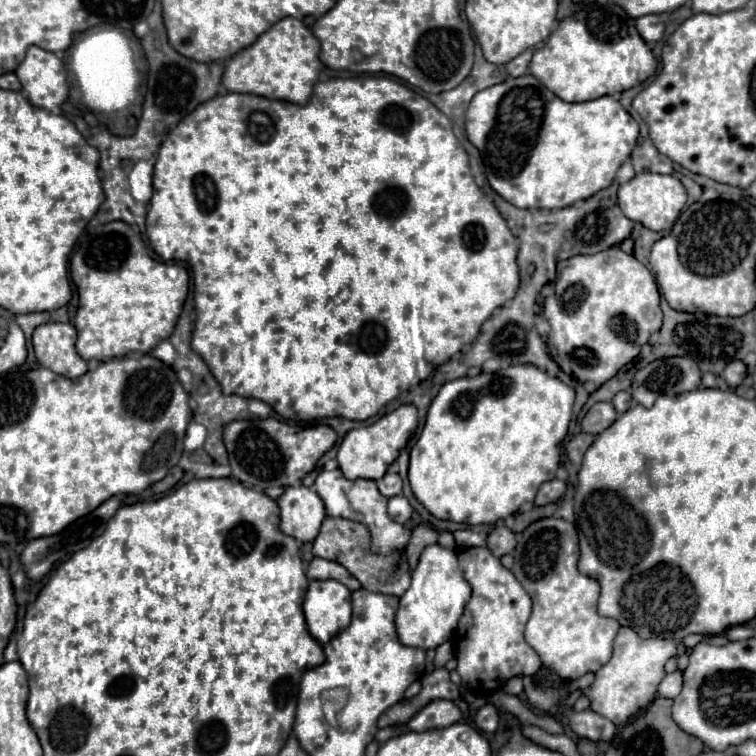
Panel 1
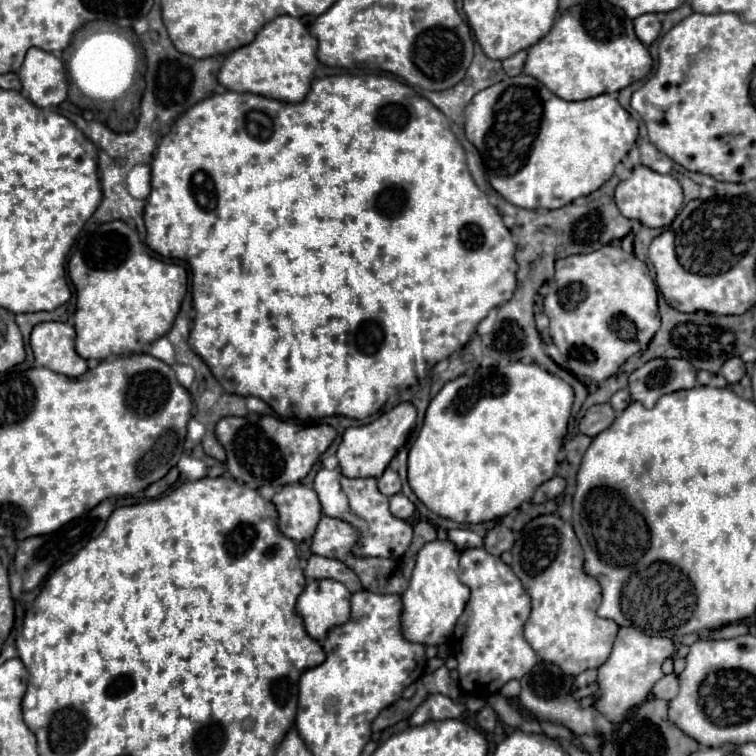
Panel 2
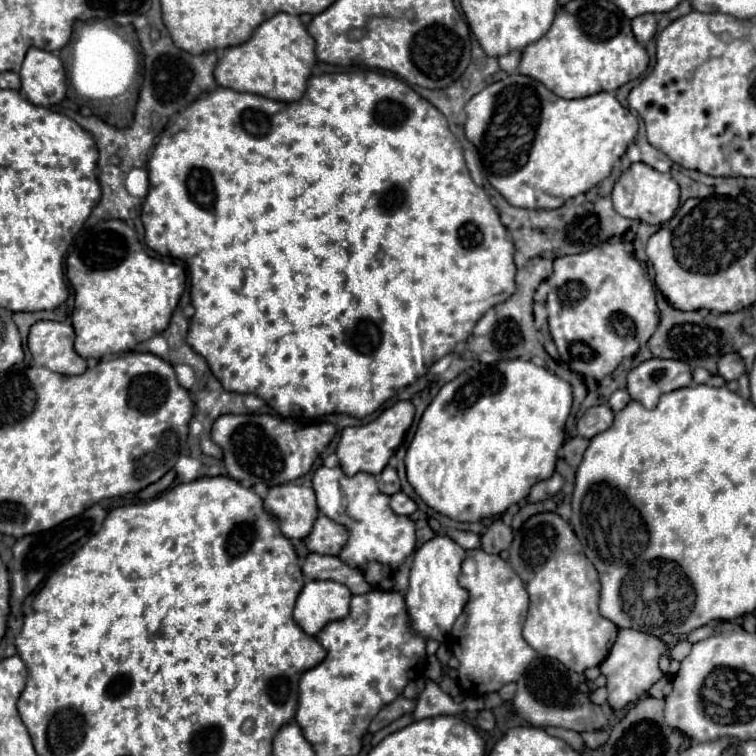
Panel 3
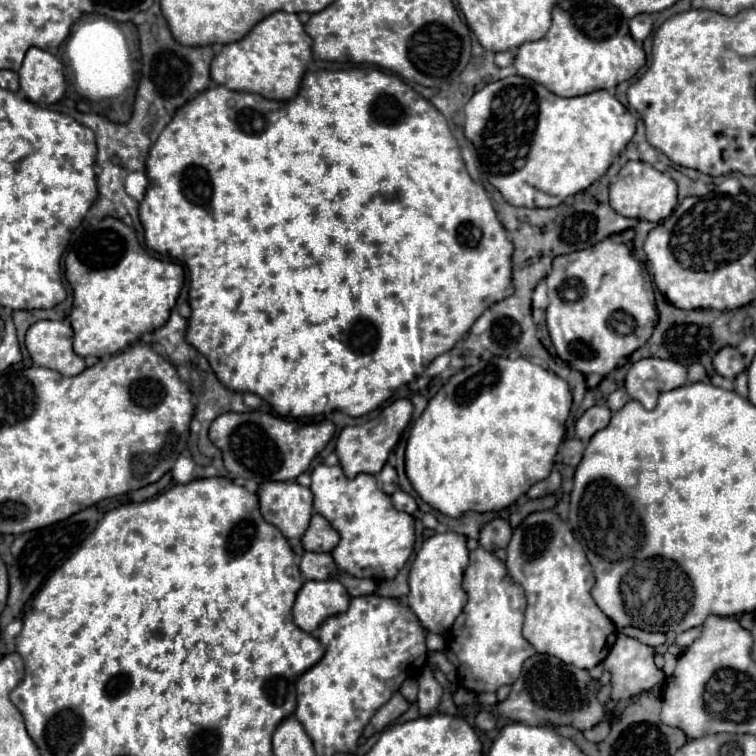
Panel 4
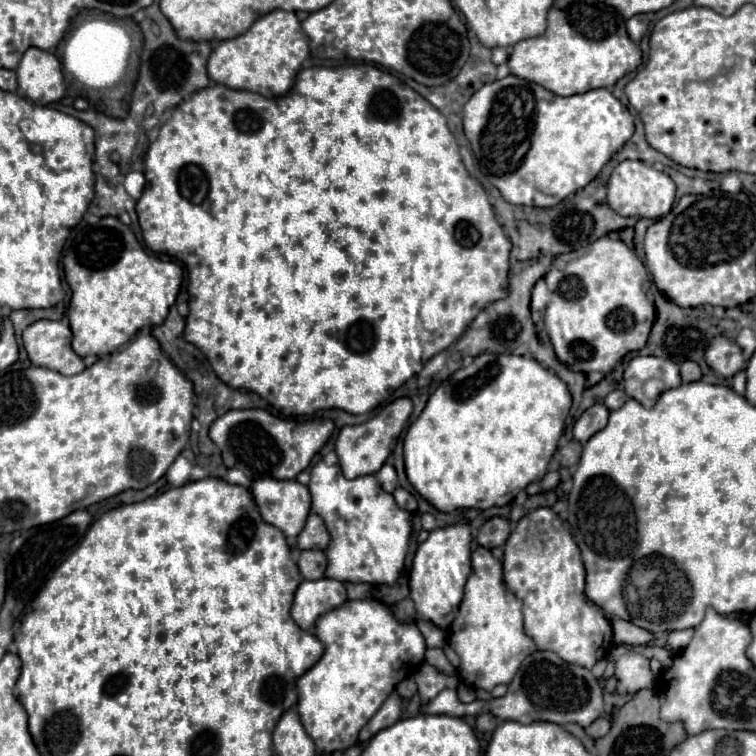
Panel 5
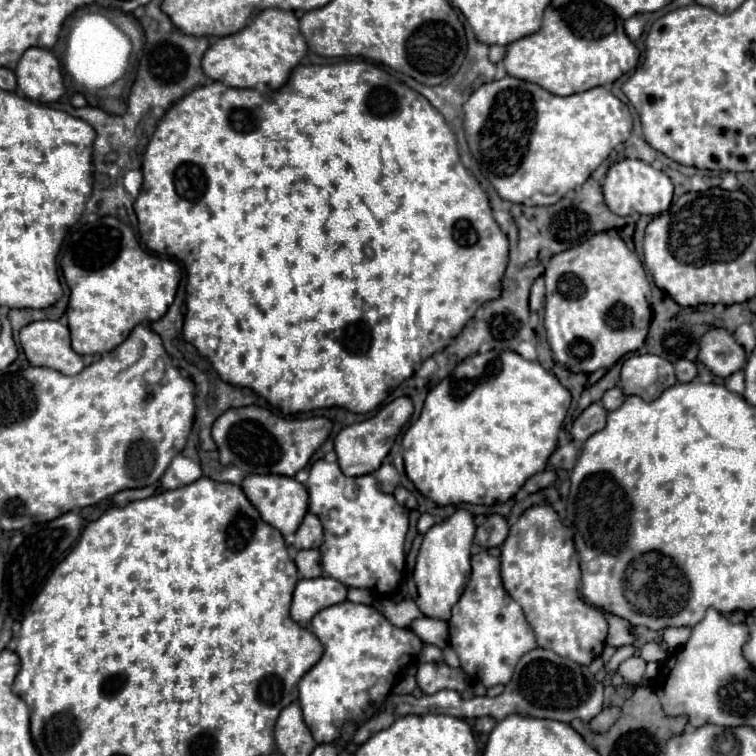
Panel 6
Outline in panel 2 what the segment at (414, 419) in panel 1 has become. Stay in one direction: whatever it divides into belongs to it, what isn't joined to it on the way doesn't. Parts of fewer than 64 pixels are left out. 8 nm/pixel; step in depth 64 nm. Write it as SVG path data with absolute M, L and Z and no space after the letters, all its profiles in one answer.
M402 402L390 412L382 414L378 420L366 426L358 428L348 428L342 436L340 448L338 448L338 460L340 460L340 470L348 478L380 478L390 460L396 456L398 448L406 444L406 438L410 430L416 426L416 408L410 402Z

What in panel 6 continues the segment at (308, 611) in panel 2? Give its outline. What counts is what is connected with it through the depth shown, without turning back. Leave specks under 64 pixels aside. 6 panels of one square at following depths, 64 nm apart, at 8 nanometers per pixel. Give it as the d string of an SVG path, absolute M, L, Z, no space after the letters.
M320 576L320 578L300 580L294 590L290 616L294 622L306 628L320 610L344 602L346 592L348 592L346 586L334 578Z

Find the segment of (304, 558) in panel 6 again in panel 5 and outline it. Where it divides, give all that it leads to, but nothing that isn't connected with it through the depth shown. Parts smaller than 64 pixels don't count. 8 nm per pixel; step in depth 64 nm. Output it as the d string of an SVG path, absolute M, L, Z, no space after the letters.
M304 550L300 554L298 568L300 568L300 574L306 580L320 580L320 578L324 578L326 566L328 566L328 558L326 558L326 554L322 550Z

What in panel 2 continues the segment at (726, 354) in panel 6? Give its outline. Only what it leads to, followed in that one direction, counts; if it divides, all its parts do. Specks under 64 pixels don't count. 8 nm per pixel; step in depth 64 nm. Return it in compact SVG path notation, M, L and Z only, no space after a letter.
M734 356L734 358L728 358L724 362L724 368L720 370L720 374L726 378L728 384L736 384L746 374L746 366L744 366L744 362L740 358Z

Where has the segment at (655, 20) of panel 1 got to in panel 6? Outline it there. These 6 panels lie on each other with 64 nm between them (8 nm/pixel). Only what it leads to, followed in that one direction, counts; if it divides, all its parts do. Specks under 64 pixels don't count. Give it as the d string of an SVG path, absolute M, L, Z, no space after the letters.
M642 14L632 16L632 18L628 18L624 22L624 28L626 28L626 34L628 34L630 40L638 40L642 36L642 32L644 32L644 26L646 26L646 18Z

